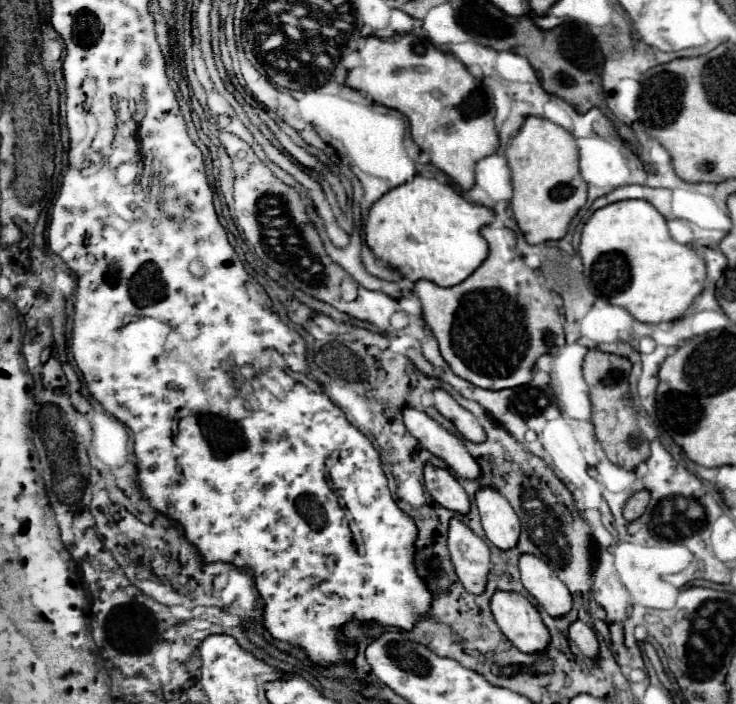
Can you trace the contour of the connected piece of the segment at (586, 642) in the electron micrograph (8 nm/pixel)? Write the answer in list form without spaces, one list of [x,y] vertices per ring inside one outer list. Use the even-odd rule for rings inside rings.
[[[582,620],[572,622],[568,626],[568,636],[582,652],[586,652],[586,656],[598,656],[598,640],[588,624],[584,624]]]

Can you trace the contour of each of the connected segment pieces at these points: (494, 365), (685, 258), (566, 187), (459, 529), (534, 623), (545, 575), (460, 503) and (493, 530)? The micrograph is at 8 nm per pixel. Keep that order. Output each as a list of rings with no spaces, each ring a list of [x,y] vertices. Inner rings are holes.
[[[484,226],[482,236],[490,246],[490,254],[464,282],[442,288],[430,280],[418,280],[414,292],[422,302],[424,322],[438,340],[440,354],[454,374],[486,390],[516,388],[532,380],[532,366],[542,354],[548,354],[554,346],[564,346],[564,328],[560,324],[558,308],[552,302],[552,294],[538,284],[536,272],[524,264],[522,256],[518,256],[514,230]]]
[[[622,200],[596,210],[582,230],[580,256],[584,262],[584,276],[600,288],[608,302],[626,308],[638,322],[644,324],[660,324],[680,318],[706,287],[704,260],[690,246],[670,238],[664,216],[646,200]]]
[[[528,116],[512,144],[506,148],[506,158],[514,186],[510,204],[526,242],[540,244],[560,240],[566,234],[570,220],[586,204],[588,194],[588,186],[578,168],[578,146],[574,136],[546,118]]]
[[[452,518],[448,524],[448,550],[466,592],[478,594],[486,588],[490,574],[490,548],[464,522]]]
[[[496,590],[490,598],[490,610],[502,634],[526,654],[542,652],[550,634],[538,614],[538,610],[518,592]]]
[[[522,554],[518,560],[524,588],[538,600],[538,604],[554,618],[564,616],[572,608],[572,596],[560,582],[556,572],[538,556]]]
[[[432,464],[424,466],[424,486],[428,494],[448,510],[466,514],[470,510],[470,500],[448,468],[438,468]]]
[[[484,486],[476,492],[476,504],[488,540],[500,550],[514,548],[518,542],[520,520],[510,502],[496,488]]]

